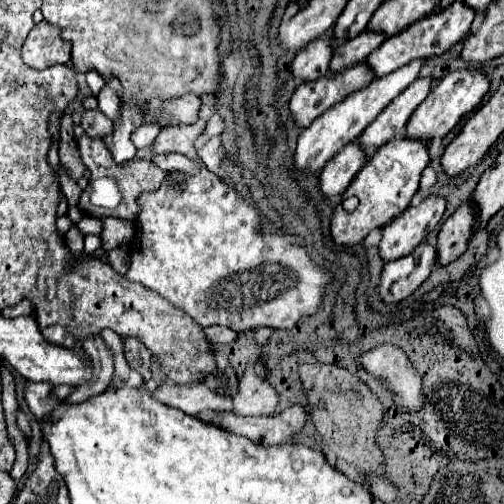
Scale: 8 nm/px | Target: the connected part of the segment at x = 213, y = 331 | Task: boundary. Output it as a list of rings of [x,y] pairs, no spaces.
[[[221,325],[207,327],[207,329],[203,329],[203,333],[205,333],[205,337],[207,337],[211,343],[231,343],[231,341],[235,341],[235,337],[237,337],[235,331],[227,329],[227,327],[221,327]]]

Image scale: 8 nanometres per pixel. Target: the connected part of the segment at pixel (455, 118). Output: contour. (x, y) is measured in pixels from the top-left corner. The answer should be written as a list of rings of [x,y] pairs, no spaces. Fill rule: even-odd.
[[[461,69],[461,71],[449,73],[431,89],[427,99],[413,111],[413,115],[407,123],[407,139],[421,141],[425,145],[429,141],[433,141],[433,137],[443,139],[461,121],[463,115],[471,113],[481,103],[487,89],[489,89],[489,81],[485,79],[485,75],[481,71]]]

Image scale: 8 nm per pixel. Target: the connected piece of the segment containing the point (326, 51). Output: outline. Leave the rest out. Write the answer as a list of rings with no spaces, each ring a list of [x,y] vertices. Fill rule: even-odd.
[[[317,39],[315,43],[309,43],[307,49],[299,51],[291,63],[291,73],[295,79],[307,83],[307,81],[315,81],[323,75],[327,75],[327,67],[329,67],[329,59],[331,59],[331,45],[329,41],[321,41]]]

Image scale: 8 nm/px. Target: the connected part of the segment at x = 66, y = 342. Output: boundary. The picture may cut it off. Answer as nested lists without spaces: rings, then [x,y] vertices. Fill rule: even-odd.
[[[51,325],[51,327],[43,329],[41,333],[43,333],[43,337],[45,337],[47,341],[53,341],[53,343],[57,343],[57,345],[63,345],[63,347],[73,347],[73,345],[75,345],[73,335],[67,333],[67,331],[65,331],[63,327],[59,327],[59,325]]]

